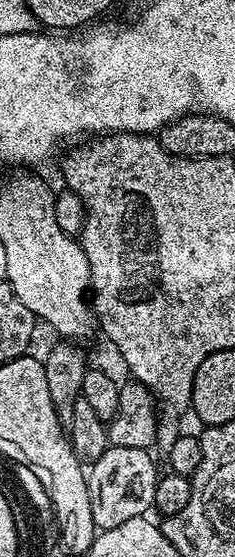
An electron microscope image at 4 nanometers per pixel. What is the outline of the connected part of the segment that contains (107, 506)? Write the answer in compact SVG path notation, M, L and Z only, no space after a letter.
M109 445L108 450L91 463L87 471L88 491L90 513L94 516L97 531L117 529L120 524L126 524L126 520L143 518L153 509L158 471L150 455L148 450L142 448Z

